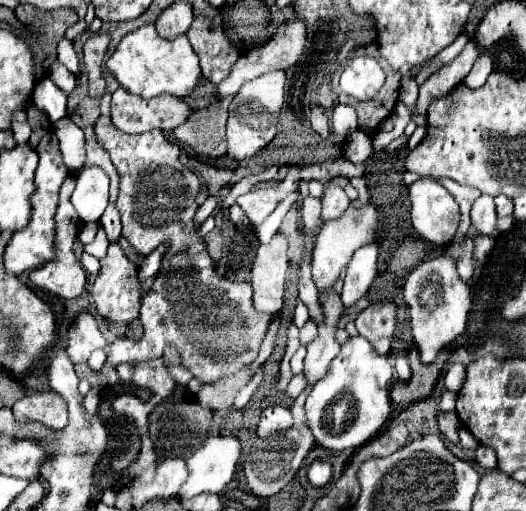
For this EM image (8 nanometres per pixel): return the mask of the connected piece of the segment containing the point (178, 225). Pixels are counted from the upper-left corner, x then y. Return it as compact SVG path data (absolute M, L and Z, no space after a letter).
M95 33L85 41L83 65L88 77L88 91L85 81L81 83L81 87L73 89L73 93L69 95L69 117L77 127L83 129L87 143L93 143L97 135L97 141L111 155L111 161L121 179L117 209L121 213L123 237L141 255L149 255L157 245L161 245L161 241L171 241L171 249L165 255L161 271L157 273L157 279L153 281L149 293L145 293L141 299L139 319L145 329L143 337L137 343L115 341L109 347L109 361L113 365L119 365L127 361L153 359L157 357L157 347L173 343L181 355L183 367L199 377L203 383L213 383L241 369L243 365L253 365L273 316L259 313L255 309L250 283L231 282L225 277L222 279L217 273L215 263L205 251L199 227L193 225L193 217L197 213L195 197L199 193L199 179L195 173L181 165L179 147L169 143L159 129L147 131L143 135L127 135L111 123L111 95L103 94L105 89L112 93L118 88L118 83L106 69L103 71L103 64L106 64L116 47L117 45L111 47L109 33Z

